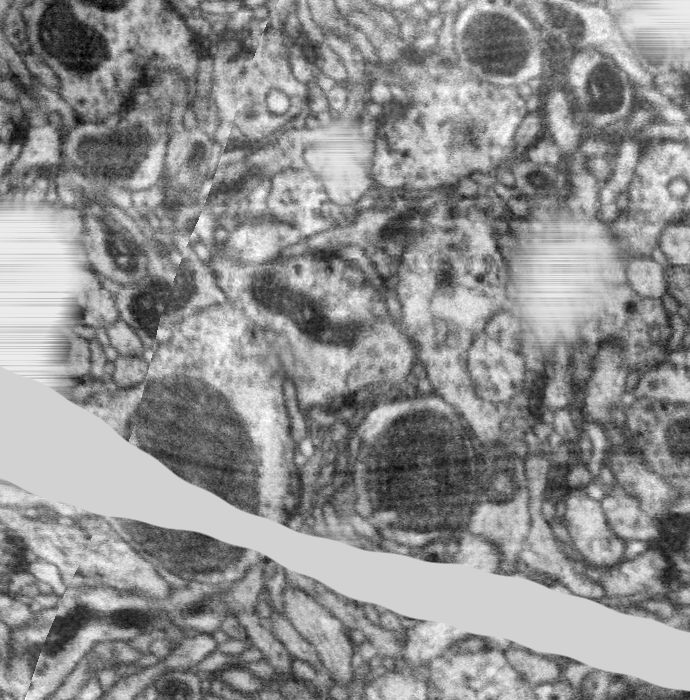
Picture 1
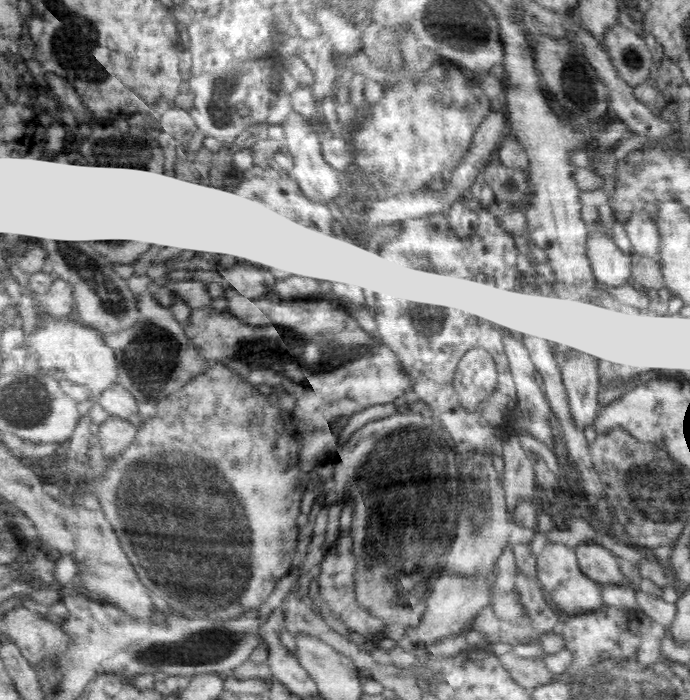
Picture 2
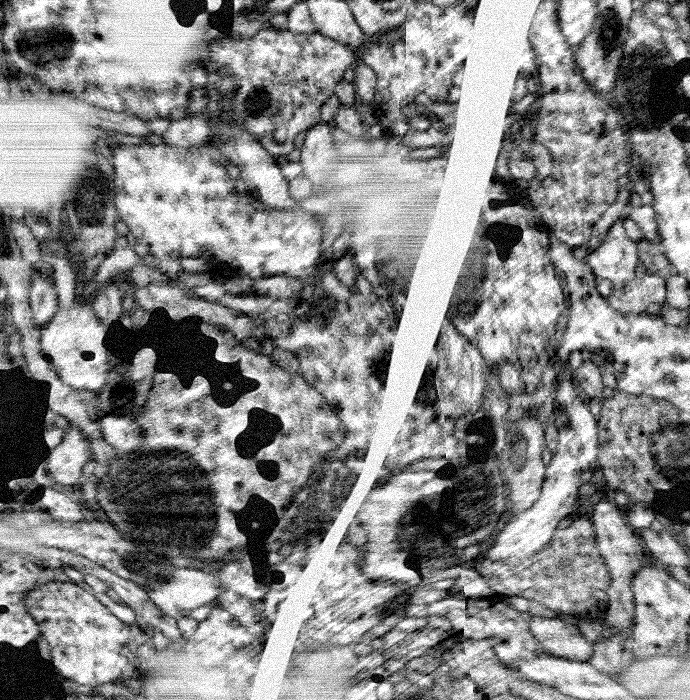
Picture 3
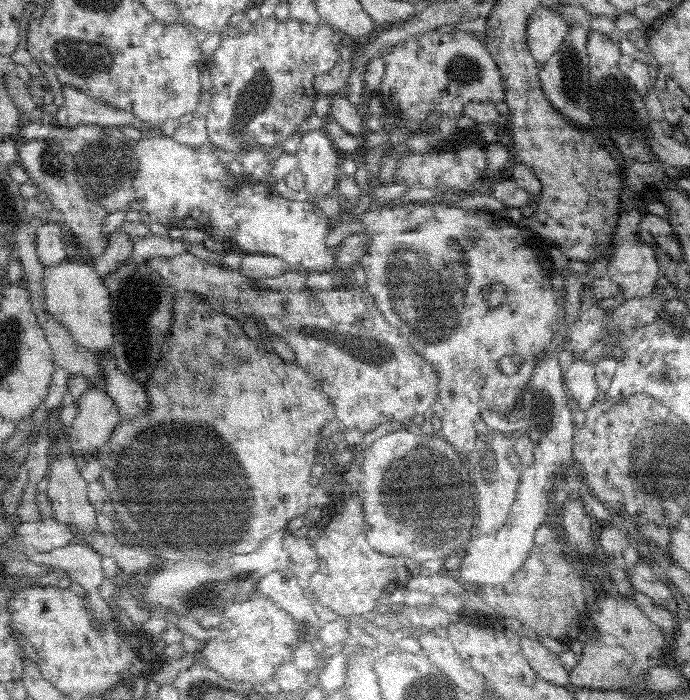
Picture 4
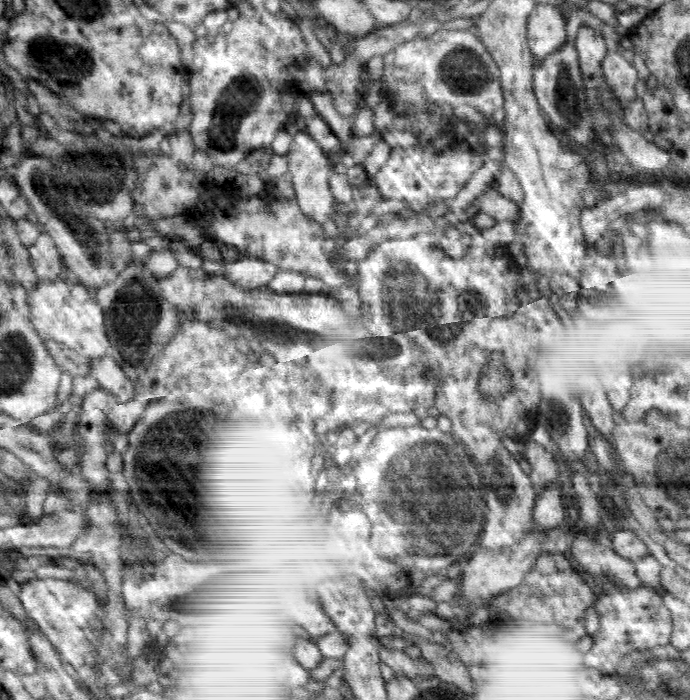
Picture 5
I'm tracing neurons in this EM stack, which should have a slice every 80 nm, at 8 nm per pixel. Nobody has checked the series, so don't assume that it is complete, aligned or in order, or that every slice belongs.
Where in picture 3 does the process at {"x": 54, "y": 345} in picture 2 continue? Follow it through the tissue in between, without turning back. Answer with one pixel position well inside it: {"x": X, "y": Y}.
{"x": 77, "y": 346}

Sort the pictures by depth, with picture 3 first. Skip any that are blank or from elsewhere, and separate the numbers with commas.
3, 4, 5, 2, 1

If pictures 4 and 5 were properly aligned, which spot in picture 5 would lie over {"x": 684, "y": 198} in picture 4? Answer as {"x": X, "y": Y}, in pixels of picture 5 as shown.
{"x": 654, "y": 203}

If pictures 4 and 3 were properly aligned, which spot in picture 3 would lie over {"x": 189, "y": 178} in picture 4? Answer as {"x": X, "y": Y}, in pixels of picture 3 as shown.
{"x": 185, "y": 199}

